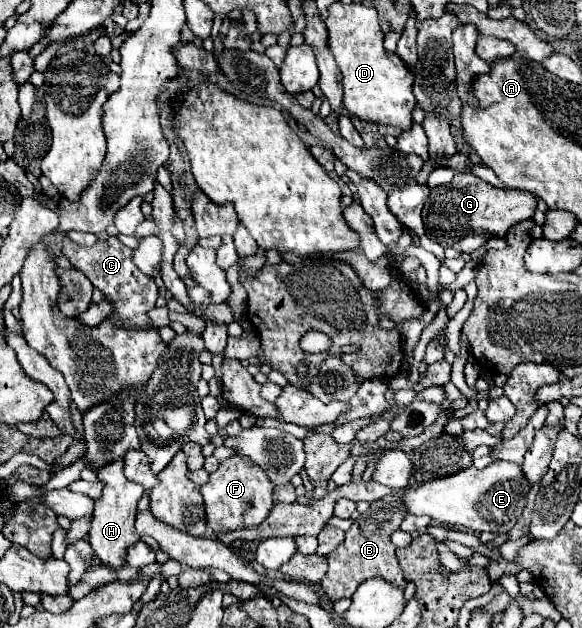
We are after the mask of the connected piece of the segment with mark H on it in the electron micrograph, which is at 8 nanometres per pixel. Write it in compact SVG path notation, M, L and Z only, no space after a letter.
M123 458L107 462L103 466L93 466L89 462L89 468L95 472L95 476L105 484L101 498L95 500L95 512L91 518L91 530L87 534L87 540L91 548L95 550L97 558L107 564L113 570L119 570L125 564L125 550L139 540L139 534L135 532L135 516L137 516L137 500L143 496L143 486L137 482L131 482L125 476L125 462Z

